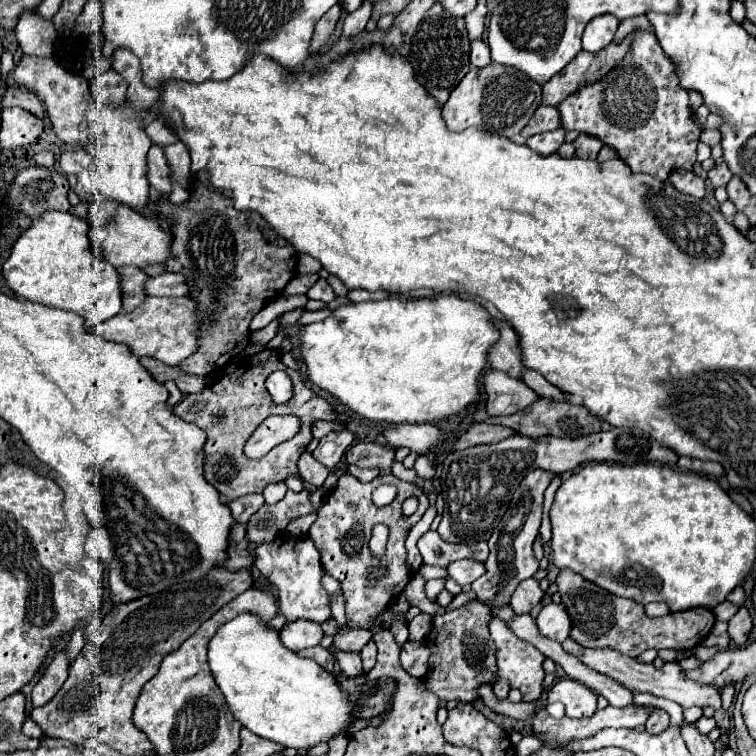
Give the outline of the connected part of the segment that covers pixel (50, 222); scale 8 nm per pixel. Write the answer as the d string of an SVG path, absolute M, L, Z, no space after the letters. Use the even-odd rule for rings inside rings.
M47 211L43 213L13 245L9 259L3 263L3 279L17 295L33 303L43 303L55 309L65 309L81 315L85 327L91 329L103 321L115 317L121 311L121 287L119 273L107 261L97 261L89 243L89 223L85 219L73 217L71 213Z

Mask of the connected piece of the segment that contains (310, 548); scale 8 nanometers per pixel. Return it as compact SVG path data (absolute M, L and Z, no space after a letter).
M295 539L291 541L291 545L281 545L281 543L283 541L279 541L279 545L275 543L259 545L255 549L255 567L281 593L279 611L285 615L287 621L297 621L297 619L309 619L315 623L327 621L331 617L331 607L327 591L321 585L323 569L319 561L319 551L315 549L311 539Z

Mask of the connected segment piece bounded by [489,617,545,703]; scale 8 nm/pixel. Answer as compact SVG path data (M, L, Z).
M491 619L491 637L497 645L497 677L505 677L511 681L511 687L519 689L523 693L523 701L525 703L533 703L539 701L539 697L543 695L543 679L545 679L545 671L543 671L543 653L539 653L533 645L527 645L527 641L521 641L519 637L513 635L513 631L505 625L505 621L501 619Z

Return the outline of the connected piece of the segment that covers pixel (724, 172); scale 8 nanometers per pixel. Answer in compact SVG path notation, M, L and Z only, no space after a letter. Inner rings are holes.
M719 163L719 165L715 165L715 167L709 171L709 181L711 181L713 187L727 185L731 177L733 177L733 173L729 171L729 167L727 167L725 163Z

